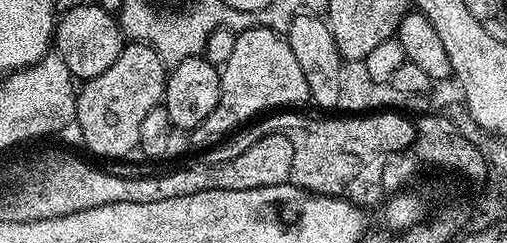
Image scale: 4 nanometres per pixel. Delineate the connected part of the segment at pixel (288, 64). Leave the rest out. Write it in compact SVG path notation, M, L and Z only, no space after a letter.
M247 27L236 37L227 55L227 64L222 64L219 72L217 109L190 131L189 139L195 147L210 148L248 121L262 116L259 115L262 111L306 104L310 97L309 81L305 81L305 73L301 73L301 65L286 38L271 27Z

